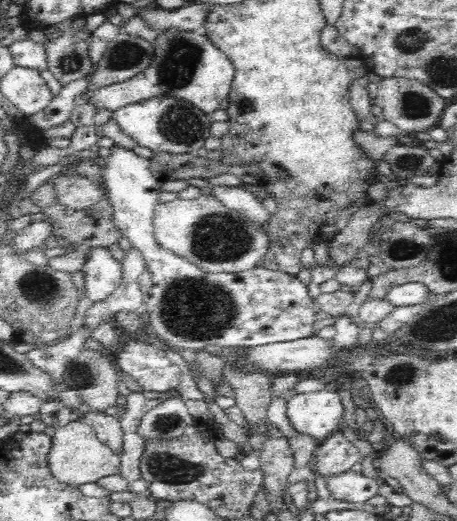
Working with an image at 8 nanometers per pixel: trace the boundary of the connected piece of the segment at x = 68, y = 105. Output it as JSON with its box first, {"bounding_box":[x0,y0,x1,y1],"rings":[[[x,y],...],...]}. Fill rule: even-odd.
{"bounding_box":[31,76,88,132],"rings":[[[88,76],[63,85],[46,112],[35,114],[31,125],[40,129],[41,132],[46,132],[55,126],[64,124],[64,121],[68,121],[72,106],[74,106],[74,98],[84,90],[86,82],[88,82]]]}

